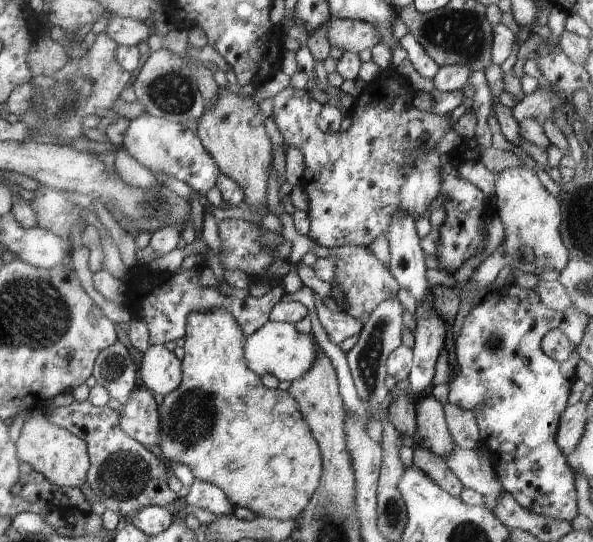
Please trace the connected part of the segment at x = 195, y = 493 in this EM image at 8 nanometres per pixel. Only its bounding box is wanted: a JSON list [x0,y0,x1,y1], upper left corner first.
[183,479,235,517]

